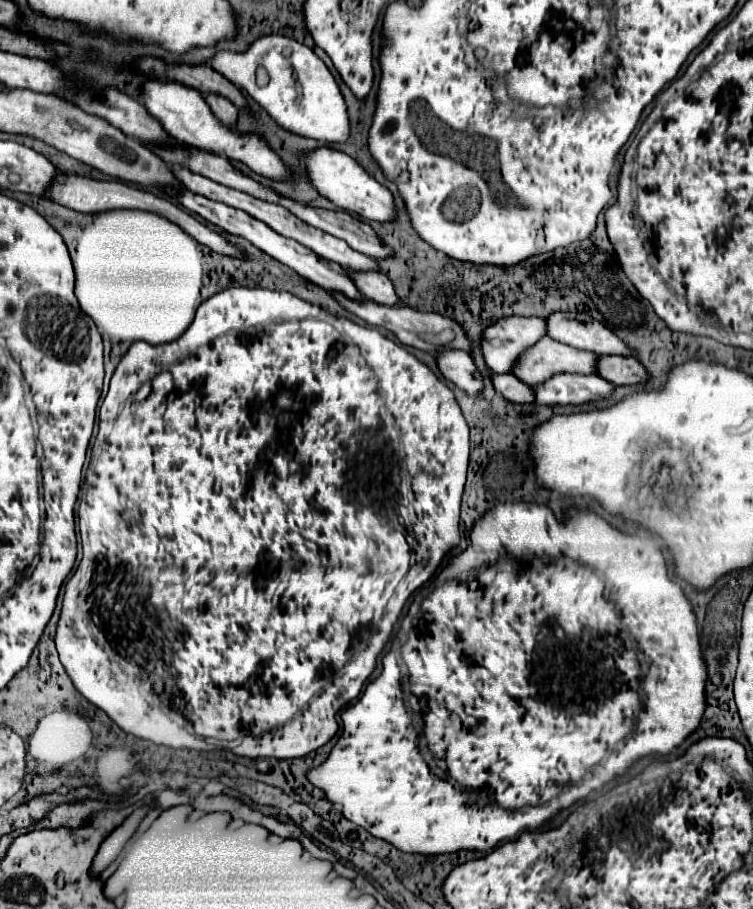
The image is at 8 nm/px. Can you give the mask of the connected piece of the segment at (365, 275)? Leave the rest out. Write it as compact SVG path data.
M349 270L349 276L359 288L359 292L371 300L389 302L389 304L395 304L399 300L391 280L377 270Z

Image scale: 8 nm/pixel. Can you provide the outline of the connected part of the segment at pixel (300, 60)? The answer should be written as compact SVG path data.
M271 34L255 40L245 54L219 52L211 60L211 66L245 90L285 130L327 144L343 142L347 138L349 116L339 86L323 60L305 44L287 36Z

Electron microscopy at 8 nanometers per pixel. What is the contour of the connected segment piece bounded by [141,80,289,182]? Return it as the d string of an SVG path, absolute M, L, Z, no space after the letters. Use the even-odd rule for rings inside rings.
M151 80L145 84L141 98L145 100L147 110L151 110L151 114L155 114L155 118L159 118L163 122L163 126L167 126L167 132L175 134L175 138L179 138L179 142L189 142L191 146L195 146L199 150L215 150L217 154L225 154L229 160L241 160L243 164L247 164L253 172L257 172L261 176L281 180L281 182L289 180L287 168L277 158L277 154L265 144L265 140L261 140L259 136L241 136L233 130L227 130L225 126L219 126L219 122L215 122L215 118L211 114L211 108L207 106L205 98L195 88L183 86L179 82Z

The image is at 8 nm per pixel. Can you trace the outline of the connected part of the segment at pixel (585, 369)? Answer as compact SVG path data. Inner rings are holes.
M543 336L519 356L515 366L511 368L511 374L531 386L545 382L547 378L551 378L551 374L559 372L595 374L595 362L595 354L571 348L567 344Z

